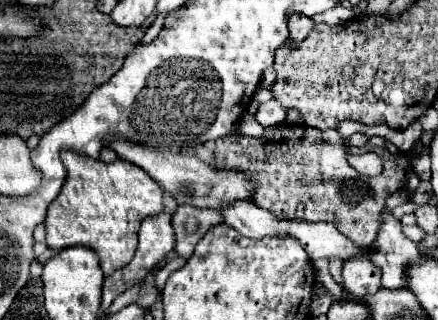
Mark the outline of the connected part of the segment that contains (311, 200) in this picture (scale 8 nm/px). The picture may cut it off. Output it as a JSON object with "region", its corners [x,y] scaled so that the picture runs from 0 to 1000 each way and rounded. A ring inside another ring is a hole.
{"region":[[[630,388],[612,394],[598,431],[562,431],[562,425],[516,425],[493,444],[493,519],[498,525],[553,525],[562,544],[571,544],[571,563],[584,575],[584,638],[630,675],[667,681],[676,663],[680,625],[694,625],[699,656],[694,675],[703,694],[758,694],[781,731],[790,731],[804,756],[817,756],[822,769],[840,769],[854,756],[863,731],[863,675],[877,650],[881,619],[927,588],[927,531],[936,525],[936,500],[918,488],[895,488],[881,463],[836,450],[826,463],[785,463],[781,425],[767,406],[721,406],[708,394],[667,394],[667,388]],[[831,475],[858,475],[872,494],[877,538],[858,556],[817,544],[790,500],[795,481],[831,481]]]}

